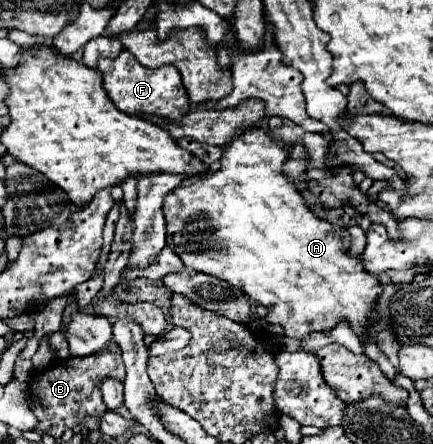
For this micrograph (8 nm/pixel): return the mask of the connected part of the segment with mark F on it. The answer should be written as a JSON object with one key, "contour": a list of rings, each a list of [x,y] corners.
{"contour":[[[122,51],[114,61],[108,71],[102,73],[104,77],[104,89],[108,97],[114,101],[114,105],[130,115],[140,115],[140,113],[156,113],[162,117],[178,119],[186,109],[190,109],[190,99],[188,93],[182,85],[180,71],[174,65],[164,65],[158,69],[148,69],[140,65],[128,51]]]}

